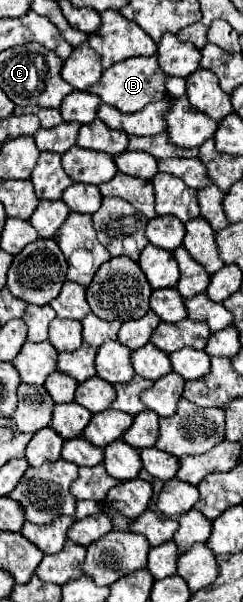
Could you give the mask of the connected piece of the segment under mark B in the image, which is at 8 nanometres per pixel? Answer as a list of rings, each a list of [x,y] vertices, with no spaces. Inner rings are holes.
[[[130,57],[104,69],[100,81],[90,85],[88,91],[98,95],[106,105],[112,105],[124,113],[136,113],[144,109],[144,105],[152,101],[162,101],[166,97],[166,81],[168,75],[158,67],[156,57]]]

